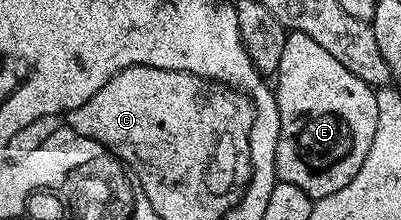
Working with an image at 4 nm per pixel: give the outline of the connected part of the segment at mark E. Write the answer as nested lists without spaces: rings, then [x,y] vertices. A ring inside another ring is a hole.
[[[292,31],[289,32],[286,39],[286,47],[282,47],[282,63],[274,75],[274,92],[278,103],[278,115],[280,116],[280,138],[278,139],[278,151],[276,152],[277,178],[283,184],[293,185],[302,191],[306,191],[306,195],[313,199],[334,195],[334,191],[342,191],[342,187],[346,187],[346,183],[350,183],[350,179],[354,179],[354,175],[358,175],[362,163],[366,163],[366,155],[370,155],[370,147],[374,143],[374,131],[378,131],[376,89],[360,79],[358,75],[348,71],[342,63],[338,63],[338,60],[330,55],[330,52],[324,50],[322,43],[314,43],[314,39],[310,39],[310,35]]]

